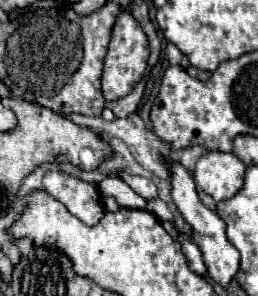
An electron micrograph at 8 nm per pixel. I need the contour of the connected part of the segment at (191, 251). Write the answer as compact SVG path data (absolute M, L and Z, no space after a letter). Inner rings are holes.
M179 234L179 240L181 240L181 246L183 246L183 252L187 256L187 262L189 262L189 268L193 272L197 272L199 276L205 276L207 274L207 268L205 268L205 262L203 262L203 256L201 256L201 250L197 248L197 244L191 242L191 238Z

